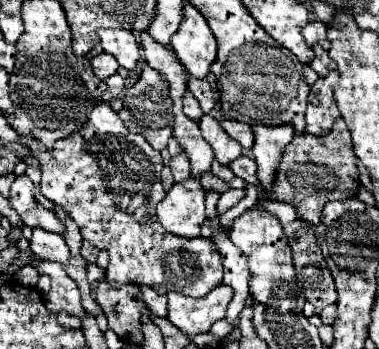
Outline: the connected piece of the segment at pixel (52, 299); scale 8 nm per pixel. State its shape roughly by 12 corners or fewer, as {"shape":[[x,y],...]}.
{"shape":[[37,261],[35,267],[51,277],[45,305],[83,317],[77,283],[65,279],[63,265]]}

